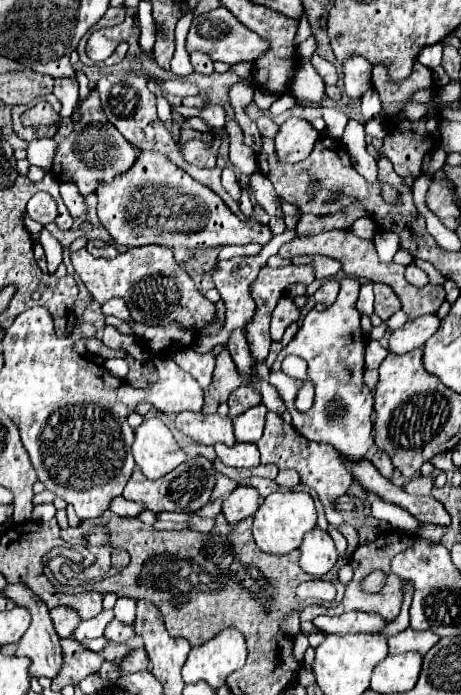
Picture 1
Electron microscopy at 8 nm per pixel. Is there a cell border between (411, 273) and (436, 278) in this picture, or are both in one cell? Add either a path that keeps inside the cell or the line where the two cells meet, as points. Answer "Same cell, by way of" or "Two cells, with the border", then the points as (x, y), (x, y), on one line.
Two cells, with the border (413, 264), (427, 273), (429, 283)

